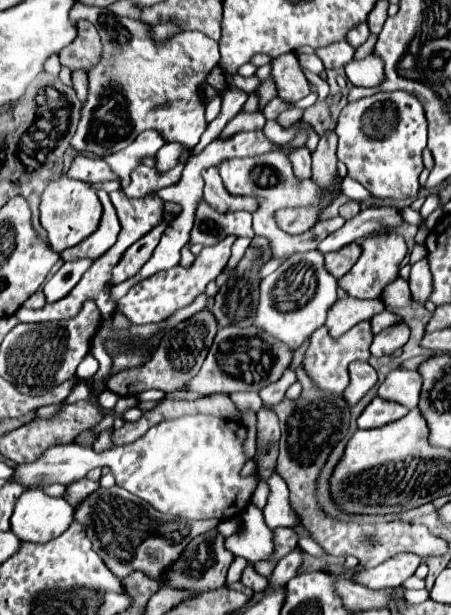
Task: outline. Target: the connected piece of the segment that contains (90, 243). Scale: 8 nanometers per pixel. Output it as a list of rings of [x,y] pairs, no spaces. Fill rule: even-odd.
[[[100,190],[98,192],[98,198],[104,206],[104,214],[102,214],[102,222],[98,226],[98,230],[88,236],[84,242],[76,244],[74,248],[68,248],[60,254],[60,258],[64,262],[70,262],[70,260],[78,260],[78,258],[100,258],[108,248],[112,248],[116,244],[116,238],[118,238],[118,232],[120,232],[120,222],[118,222],[118,216],[116,216],[116,210],[110,202],[110,196],[108,192]]]

